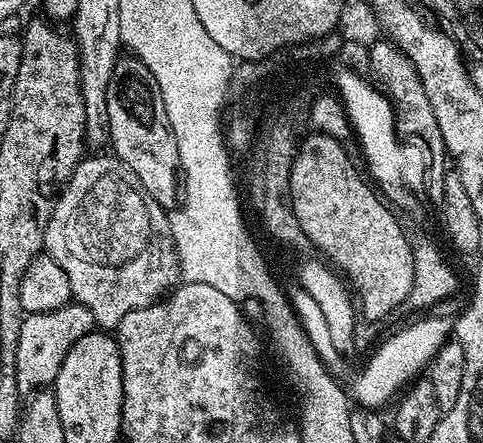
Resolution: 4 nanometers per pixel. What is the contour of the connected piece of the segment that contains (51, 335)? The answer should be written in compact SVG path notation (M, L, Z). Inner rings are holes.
M70 302L58 310L34 312L30 316L30 336L32 348L25 347L16 354L16 377L20 383L21 393L28 394L33 390L44 390L55 385L58 370L66 358L68 348L96 328L96 319L86 306Z

